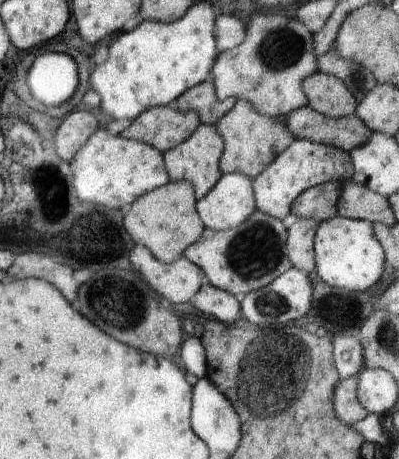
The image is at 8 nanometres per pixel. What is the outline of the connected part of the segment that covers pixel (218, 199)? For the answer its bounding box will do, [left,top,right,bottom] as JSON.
[196,174,257,231]

